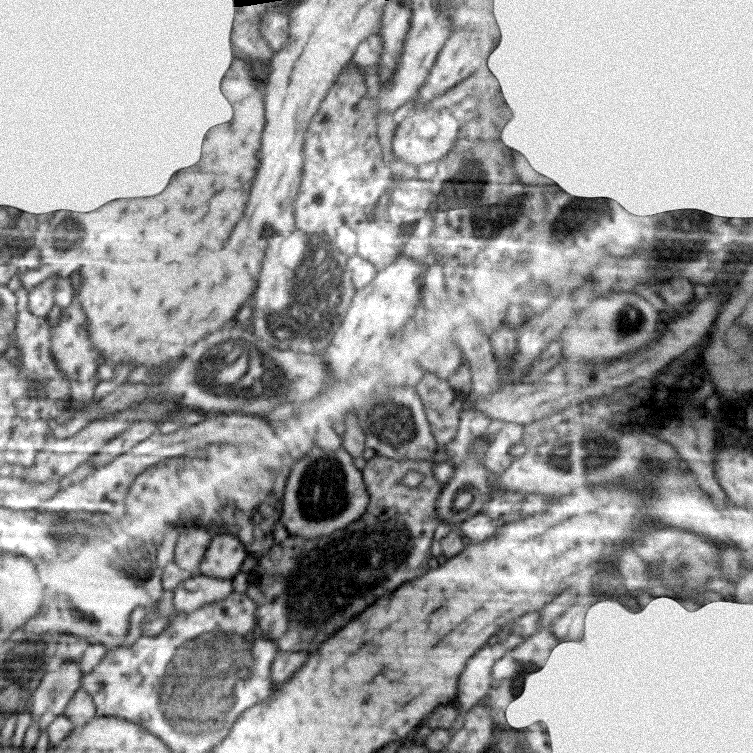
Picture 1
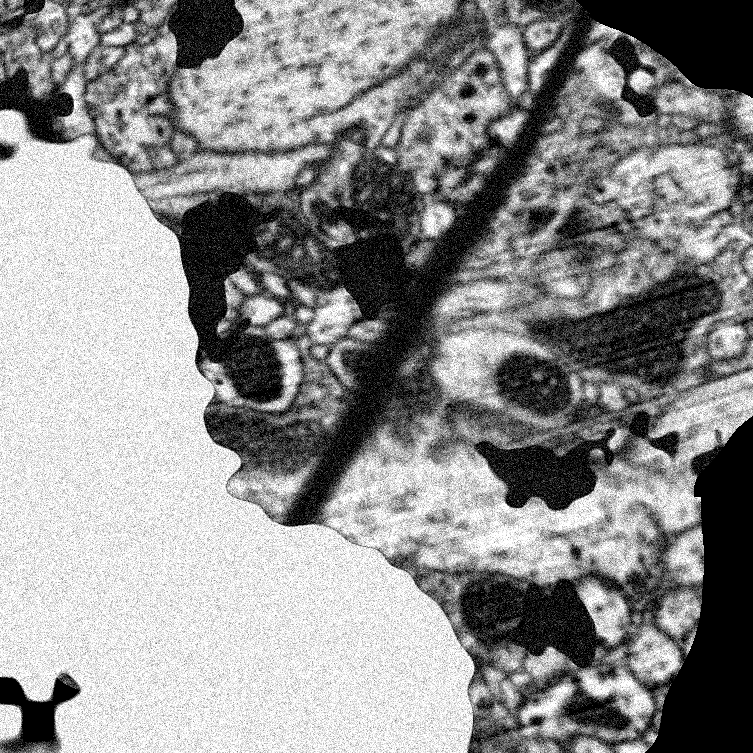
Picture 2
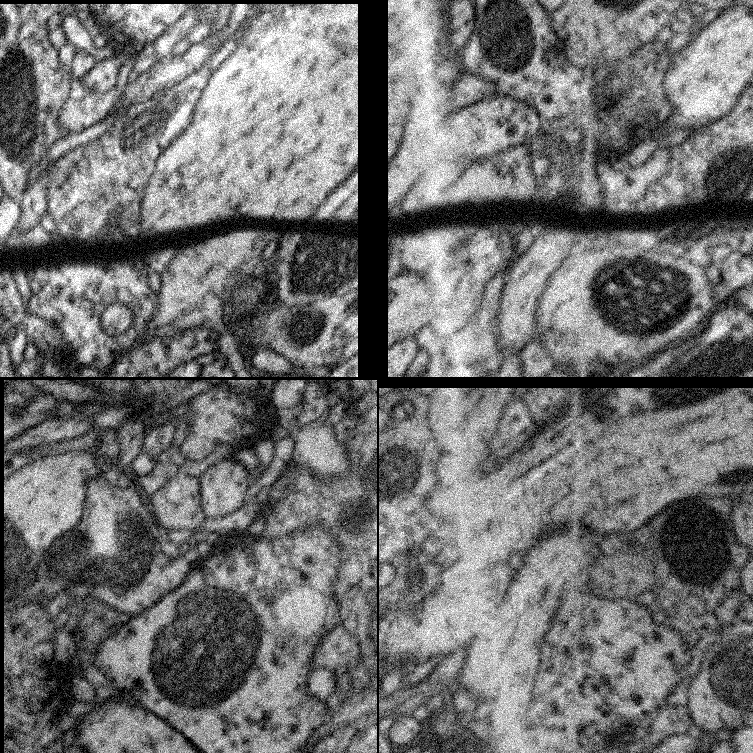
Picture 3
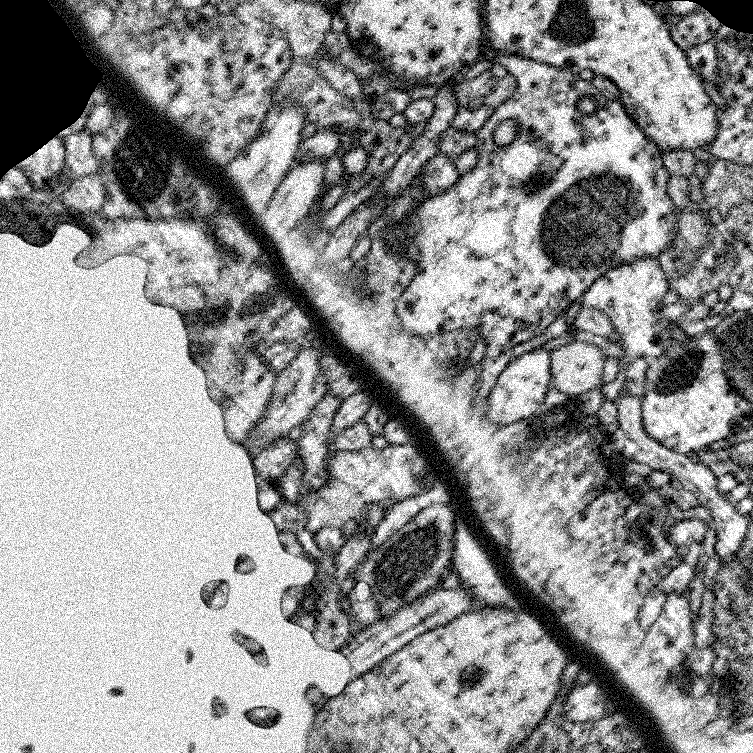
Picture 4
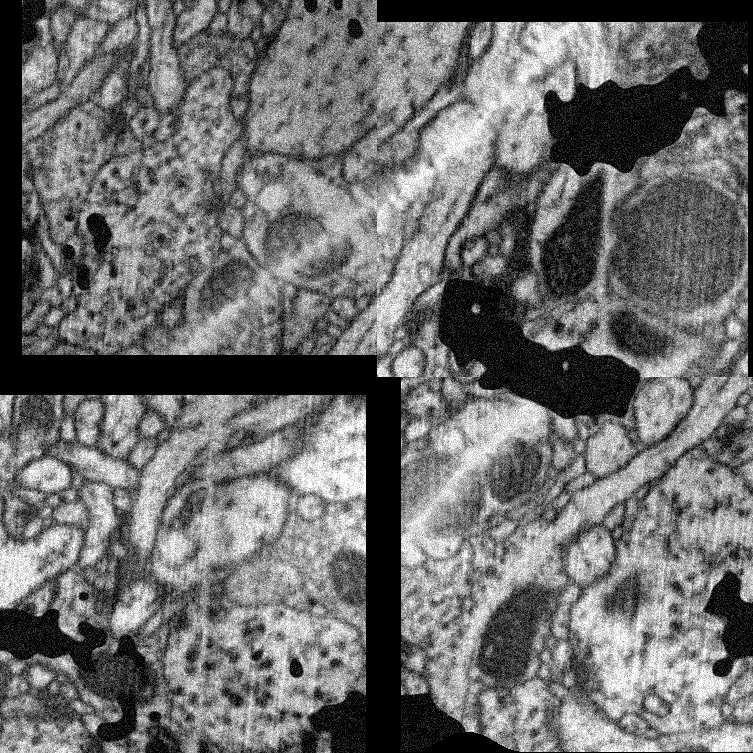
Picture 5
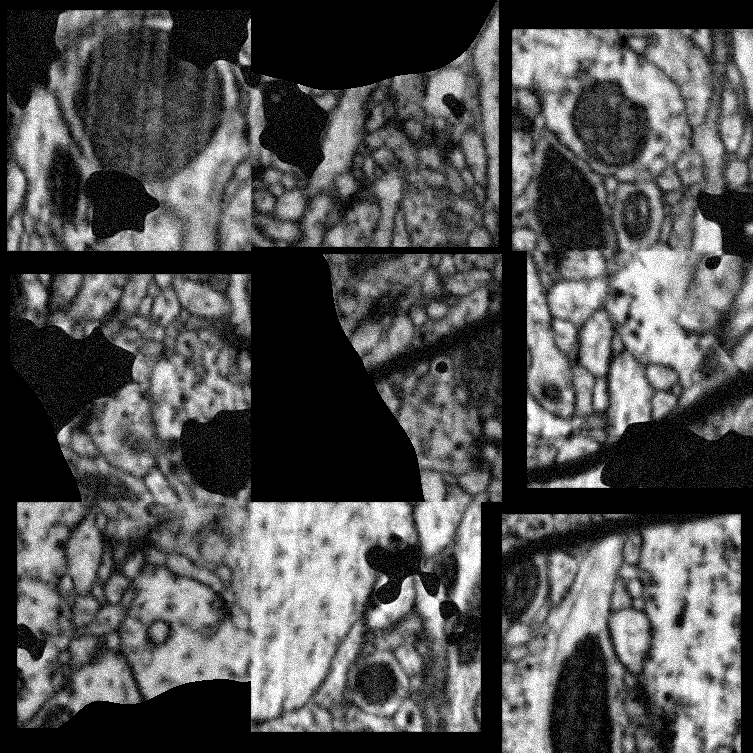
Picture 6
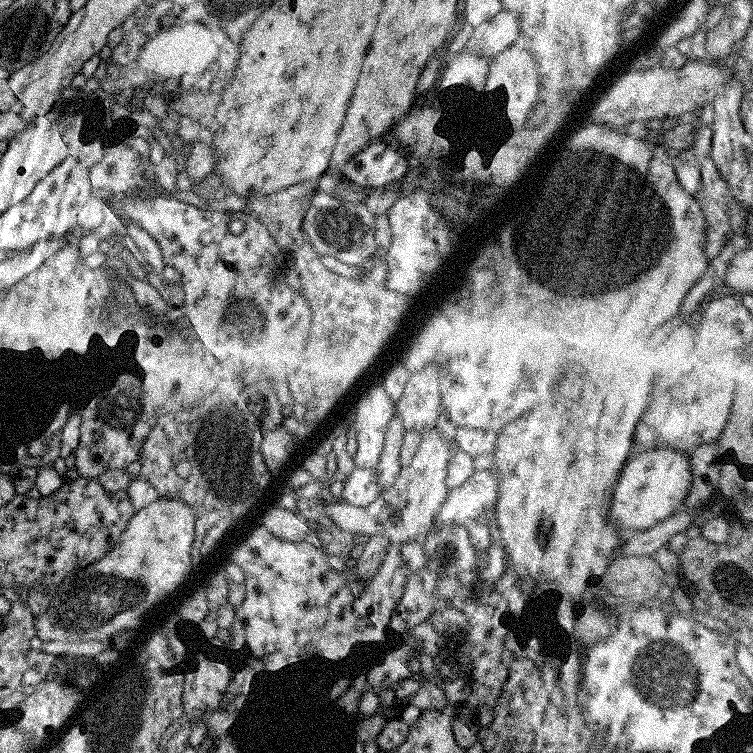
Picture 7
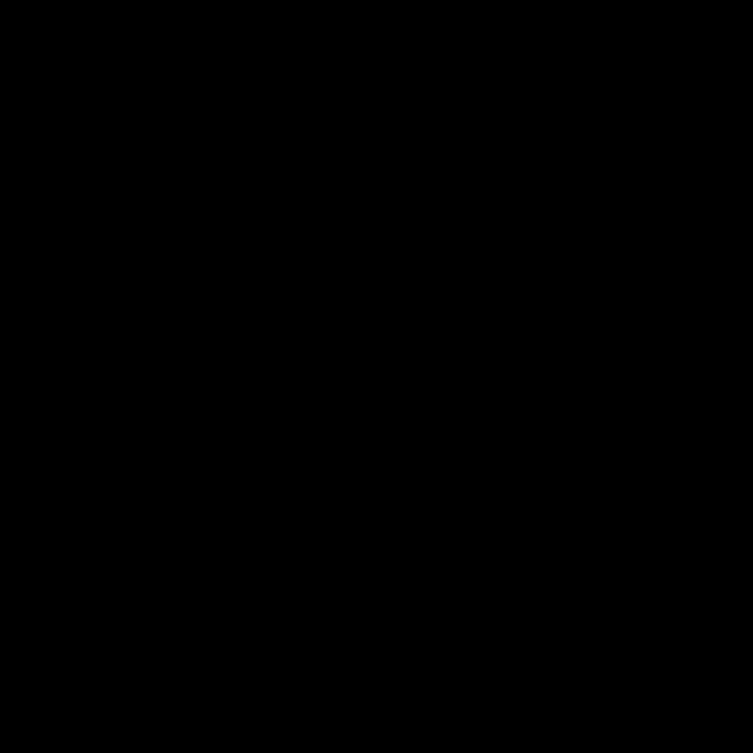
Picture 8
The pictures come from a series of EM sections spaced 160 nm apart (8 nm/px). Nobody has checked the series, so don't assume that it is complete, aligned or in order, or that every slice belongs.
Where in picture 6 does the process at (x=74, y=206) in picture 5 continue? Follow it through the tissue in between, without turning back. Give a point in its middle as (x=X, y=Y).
(x=114, y=402)

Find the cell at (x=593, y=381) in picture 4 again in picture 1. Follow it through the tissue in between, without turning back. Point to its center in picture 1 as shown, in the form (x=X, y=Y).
(x=192, y=545)

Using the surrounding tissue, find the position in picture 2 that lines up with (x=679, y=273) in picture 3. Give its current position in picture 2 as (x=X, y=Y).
(x=575, y=395)

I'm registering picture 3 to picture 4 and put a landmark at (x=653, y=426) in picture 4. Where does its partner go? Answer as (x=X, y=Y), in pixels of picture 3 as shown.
(x=97, y=460)

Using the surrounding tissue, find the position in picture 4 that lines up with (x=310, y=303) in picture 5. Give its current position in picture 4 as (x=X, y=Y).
(x=483, y=500)

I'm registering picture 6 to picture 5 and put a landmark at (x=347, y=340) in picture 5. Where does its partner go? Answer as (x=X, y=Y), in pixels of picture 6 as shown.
(x=690, y=220)

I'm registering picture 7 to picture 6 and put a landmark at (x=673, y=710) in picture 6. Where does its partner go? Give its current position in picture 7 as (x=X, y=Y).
(x=208, y=743)

